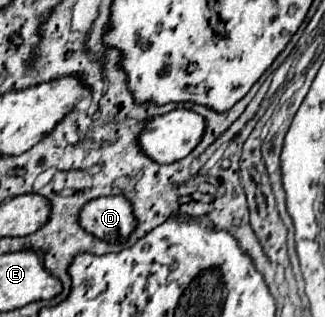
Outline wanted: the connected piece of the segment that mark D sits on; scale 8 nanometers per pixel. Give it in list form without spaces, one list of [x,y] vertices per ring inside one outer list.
[[[121,195],[91,199],[79,211],[79,225],[109,243],[125,241],[135,229],[131,203]]]

